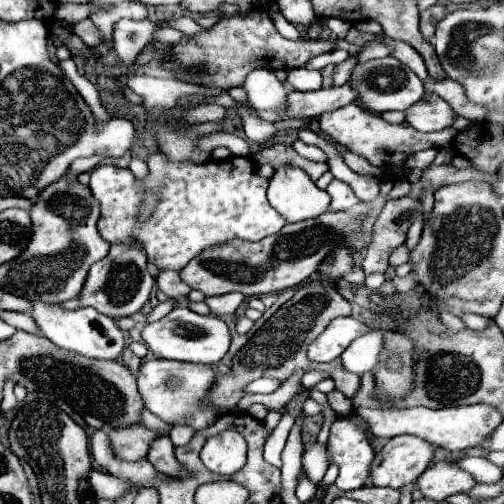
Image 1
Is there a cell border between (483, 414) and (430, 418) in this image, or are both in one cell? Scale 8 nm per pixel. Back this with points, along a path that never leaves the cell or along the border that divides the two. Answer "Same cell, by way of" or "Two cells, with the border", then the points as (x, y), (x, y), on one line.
Same cell, by way of (457, 424)

